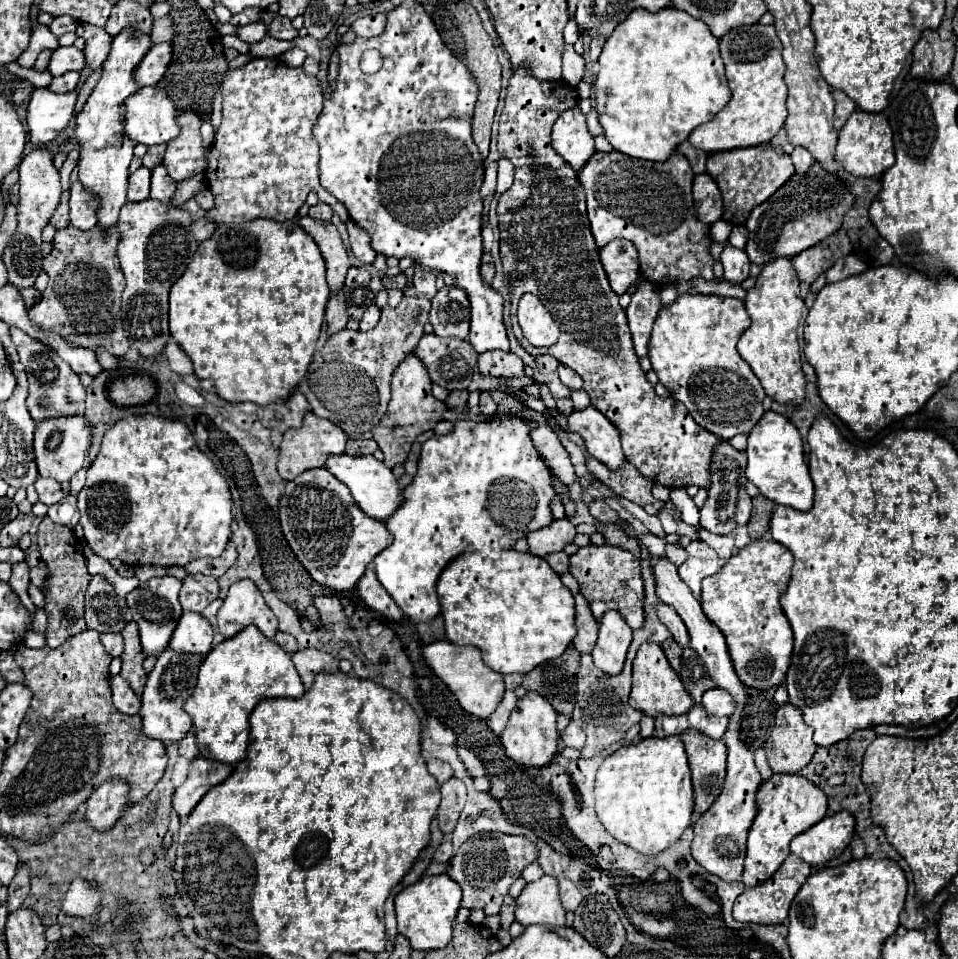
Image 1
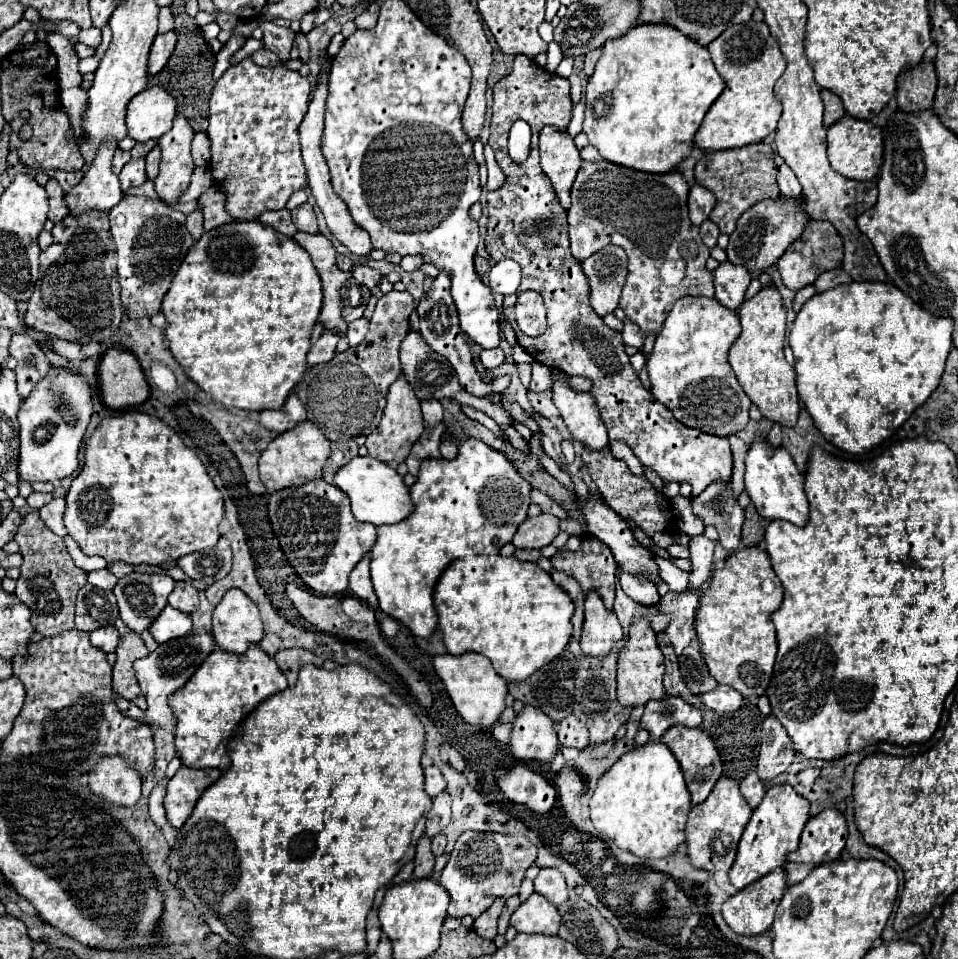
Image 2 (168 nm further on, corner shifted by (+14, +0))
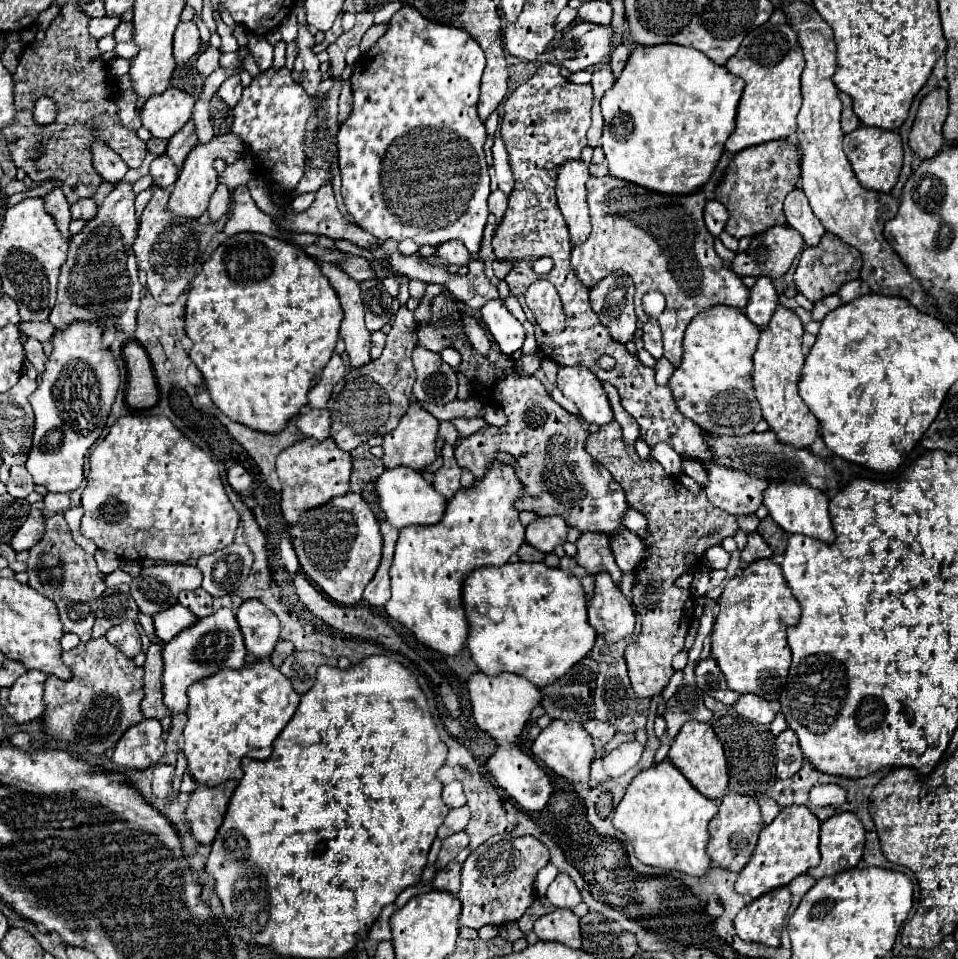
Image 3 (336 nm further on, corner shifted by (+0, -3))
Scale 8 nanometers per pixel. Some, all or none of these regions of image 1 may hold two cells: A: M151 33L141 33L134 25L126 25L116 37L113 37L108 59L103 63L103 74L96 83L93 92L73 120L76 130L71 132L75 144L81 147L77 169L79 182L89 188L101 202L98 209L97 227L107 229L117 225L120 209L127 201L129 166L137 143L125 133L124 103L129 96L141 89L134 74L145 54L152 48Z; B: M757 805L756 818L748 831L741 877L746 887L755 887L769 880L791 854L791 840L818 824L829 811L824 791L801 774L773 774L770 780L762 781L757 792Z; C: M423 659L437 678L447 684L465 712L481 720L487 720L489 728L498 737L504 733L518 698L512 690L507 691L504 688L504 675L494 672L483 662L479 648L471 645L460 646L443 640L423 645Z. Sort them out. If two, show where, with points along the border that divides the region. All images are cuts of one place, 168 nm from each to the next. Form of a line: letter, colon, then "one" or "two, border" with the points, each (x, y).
A: one
B: one
C: two, border (506, 690), (497, 708), (487, 719)

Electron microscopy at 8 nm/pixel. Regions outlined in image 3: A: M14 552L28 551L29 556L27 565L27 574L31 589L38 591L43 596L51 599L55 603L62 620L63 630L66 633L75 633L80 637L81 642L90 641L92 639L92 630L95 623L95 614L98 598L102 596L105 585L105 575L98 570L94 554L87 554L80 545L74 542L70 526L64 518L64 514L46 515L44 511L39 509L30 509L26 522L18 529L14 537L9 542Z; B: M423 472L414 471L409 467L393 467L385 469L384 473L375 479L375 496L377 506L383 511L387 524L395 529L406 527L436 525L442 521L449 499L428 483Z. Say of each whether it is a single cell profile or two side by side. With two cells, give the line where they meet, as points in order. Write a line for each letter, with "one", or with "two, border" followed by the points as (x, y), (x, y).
A: two, border (46, 515), (41, 539), (28, 551)
B: one

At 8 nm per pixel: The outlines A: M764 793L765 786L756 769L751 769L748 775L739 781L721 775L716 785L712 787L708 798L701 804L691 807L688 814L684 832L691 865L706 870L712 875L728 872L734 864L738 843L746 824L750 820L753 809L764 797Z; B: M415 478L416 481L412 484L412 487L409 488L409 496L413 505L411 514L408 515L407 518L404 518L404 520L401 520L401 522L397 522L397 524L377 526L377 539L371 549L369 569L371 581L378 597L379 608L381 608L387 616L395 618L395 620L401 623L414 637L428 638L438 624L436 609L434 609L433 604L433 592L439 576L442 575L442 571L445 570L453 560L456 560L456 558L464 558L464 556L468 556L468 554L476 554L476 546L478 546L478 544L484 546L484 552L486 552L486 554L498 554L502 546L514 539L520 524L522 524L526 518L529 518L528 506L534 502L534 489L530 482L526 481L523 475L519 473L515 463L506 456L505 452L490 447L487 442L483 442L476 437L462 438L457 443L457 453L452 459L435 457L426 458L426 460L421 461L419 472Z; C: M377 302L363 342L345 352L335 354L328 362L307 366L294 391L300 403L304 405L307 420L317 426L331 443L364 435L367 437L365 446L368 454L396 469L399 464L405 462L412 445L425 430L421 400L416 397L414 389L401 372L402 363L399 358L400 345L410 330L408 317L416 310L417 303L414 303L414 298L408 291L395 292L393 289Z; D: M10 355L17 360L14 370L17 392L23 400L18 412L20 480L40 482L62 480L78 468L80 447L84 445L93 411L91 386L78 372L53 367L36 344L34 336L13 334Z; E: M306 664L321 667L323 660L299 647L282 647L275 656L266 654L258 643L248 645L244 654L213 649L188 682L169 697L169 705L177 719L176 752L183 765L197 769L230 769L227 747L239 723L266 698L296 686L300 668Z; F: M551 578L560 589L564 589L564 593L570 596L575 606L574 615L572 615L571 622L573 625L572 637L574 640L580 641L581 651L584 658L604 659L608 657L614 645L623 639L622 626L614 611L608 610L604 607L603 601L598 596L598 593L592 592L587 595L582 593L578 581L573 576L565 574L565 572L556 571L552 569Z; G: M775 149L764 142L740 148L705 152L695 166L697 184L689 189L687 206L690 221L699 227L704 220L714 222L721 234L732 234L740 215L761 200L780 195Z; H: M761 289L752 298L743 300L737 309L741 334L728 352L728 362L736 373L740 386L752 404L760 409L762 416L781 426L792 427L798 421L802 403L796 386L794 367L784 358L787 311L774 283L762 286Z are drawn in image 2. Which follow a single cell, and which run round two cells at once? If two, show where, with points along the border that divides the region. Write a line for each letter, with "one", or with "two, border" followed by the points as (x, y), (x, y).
A: two, border (739, 781), (738, 785), (741, 795), (752, 809)
B: one
C: two, border (401, 372), (387, 388), (381, 418), (367, 436)
D: two, border (53, 367), (37, 384), (23, 400)
E: two, border (273, 656), (275, 664), (284, 674), (289, 686)
F: two, border (585, 595), (583, 617), (579, 639)
G: two, border (697, 183), (703, 185), (715, 198), (713, 208), (708, 214), (709, 218)
H: one

